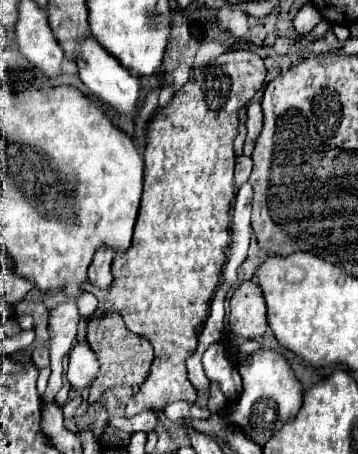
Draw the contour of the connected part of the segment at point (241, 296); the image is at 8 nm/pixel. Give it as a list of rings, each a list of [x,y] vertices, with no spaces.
[[[248,280],[230,298],[230,330],[246,340],[260,338],[268,328],[266,304],[256,282]]]

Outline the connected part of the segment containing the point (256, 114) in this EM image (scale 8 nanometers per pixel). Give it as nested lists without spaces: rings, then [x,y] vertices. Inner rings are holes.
[[[252,100],[252,104],[248,106],[248,136],[246,136],[243,155],[252,155],[256,144],[256,138],[258,138],[258,134],[262,132],[262,124],[264,124],[264,114],[262,114],[260,102]]]

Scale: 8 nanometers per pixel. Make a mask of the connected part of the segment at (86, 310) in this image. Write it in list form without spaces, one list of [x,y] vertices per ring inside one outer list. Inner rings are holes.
[[[84,292],[76,300],[76,304],[78,304],[78,312],[80,312],[80,316],[88,318],[88,316],[96,310],[96,306],[98,306],[98,298],[96,298],[94,294],[86,294],[86,292]]]

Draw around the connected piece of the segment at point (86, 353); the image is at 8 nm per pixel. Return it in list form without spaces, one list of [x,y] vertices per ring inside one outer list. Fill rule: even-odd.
[[[76,340],[68,352],[68,372],[66,372],[72,388],[78,392],[86,390],[88,386],[92,386],[96,374],[98,374],[98,360],[92,348],[86,342]]]

